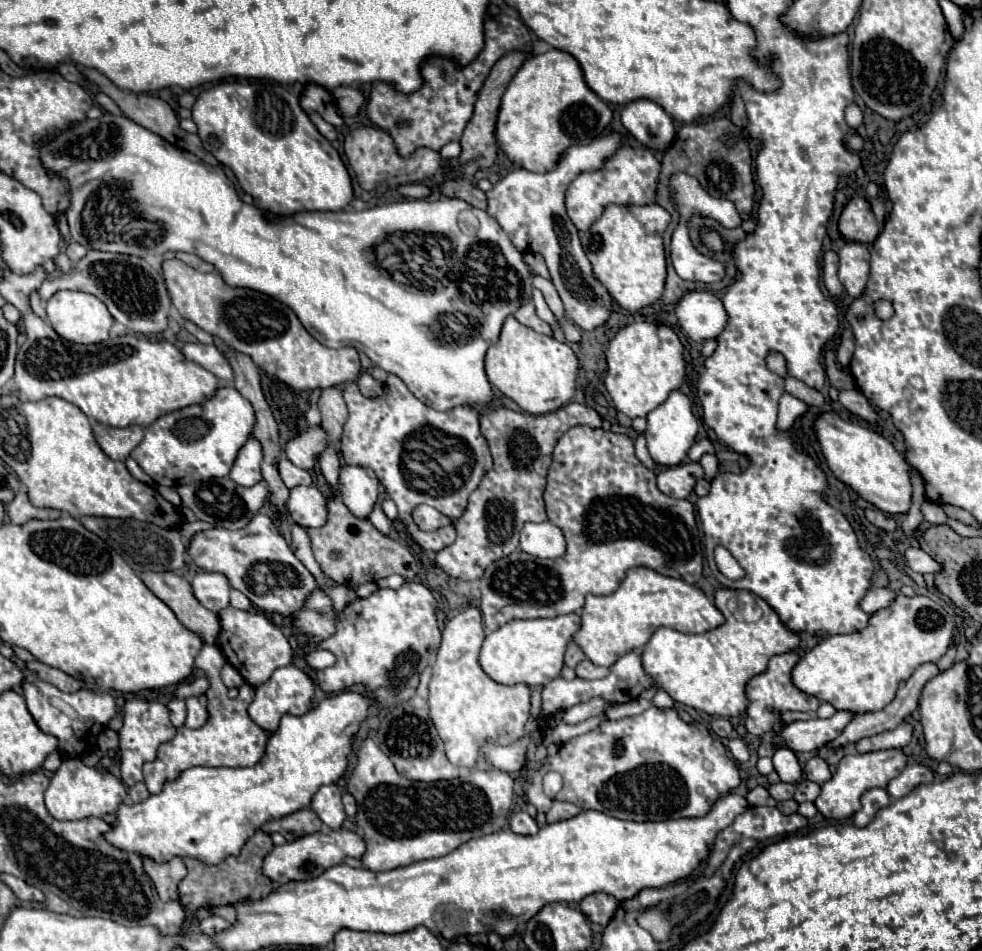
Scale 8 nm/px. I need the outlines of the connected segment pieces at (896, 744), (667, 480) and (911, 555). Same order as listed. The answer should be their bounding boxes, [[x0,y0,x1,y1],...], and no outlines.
[[855,724,913,752],[657,462,703,498],[905,546,941,574]]

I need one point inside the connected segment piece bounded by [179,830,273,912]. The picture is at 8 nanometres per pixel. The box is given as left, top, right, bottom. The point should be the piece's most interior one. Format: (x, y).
(239, 877)

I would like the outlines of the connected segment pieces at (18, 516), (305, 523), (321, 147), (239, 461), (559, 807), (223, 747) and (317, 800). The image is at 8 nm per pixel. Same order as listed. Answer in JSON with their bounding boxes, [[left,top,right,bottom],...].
[[7,490,59,524],[287,486,327,528],[191,80,353,216],[229,436,263,486],[547,800,581,822],[143,644,269,794],[311,784,345,830]]

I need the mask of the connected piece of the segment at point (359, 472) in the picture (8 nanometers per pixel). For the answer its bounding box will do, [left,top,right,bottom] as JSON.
[339,466,379,520]

